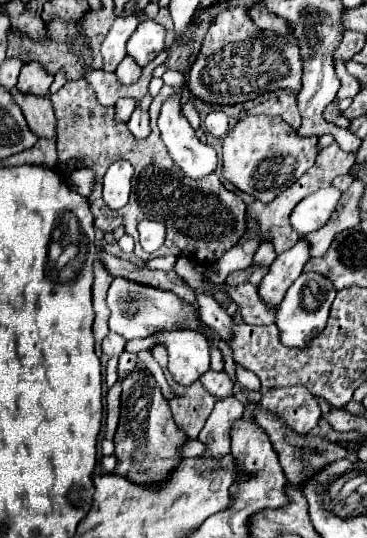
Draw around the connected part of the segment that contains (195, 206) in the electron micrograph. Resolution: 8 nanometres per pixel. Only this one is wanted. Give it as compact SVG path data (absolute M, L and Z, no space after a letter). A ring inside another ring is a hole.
M87 80L67 82L59 92L53 94L53 106L57 116L57 150L61 156L61 162L78 159L77 168L93 168L97 176L97 184L93 194L89 196L89 206L95 216L95 226L103 232L113 232L117 226L125 226L127 234L133 236L135 241L134 253L141 260L151 260L153 256L185 256L185 258L197 258L197 256L211 256L213 262L223 256L229 248L233 248L239 238L247 230L247 218L245 218L245 202L235 192L229 192L215 174L209 174L199 180L185 178L181 168L171 160L167 148L163 148L163 140L159 136L157 128L157 116L159 108L163 106L163 100L167 100L169 88L163 86L159 94L153 98L153 104L149 108L151 112L151 134L145 140L137 140L127 124L115 120L115 108L113 106L101 106L95 98L95 92L87 84ZM117 160L129 160L135 168L133 174L133 192L125 208L111 212L107 204L101 198L101 172L107 170L109 164ZM143 218L155 218L163 220L167 226L167 240L161 250L155 254L143 252L139 242L137 224Z

